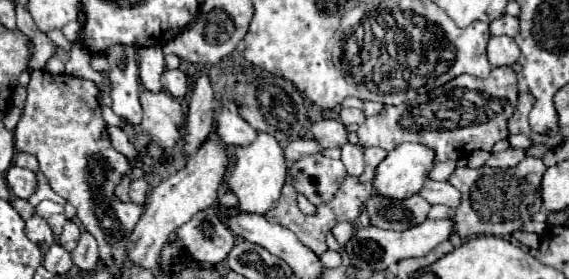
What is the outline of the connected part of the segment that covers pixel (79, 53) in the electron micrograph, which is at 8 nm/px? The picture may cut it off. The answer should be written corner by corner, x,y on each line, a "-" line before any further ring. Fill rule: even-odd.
74,45
70,51
70,59
65,64
65,73
92,80
101,92
110,93
110,85
104,84
102,74
91,68
90,59
91,53
84,46

